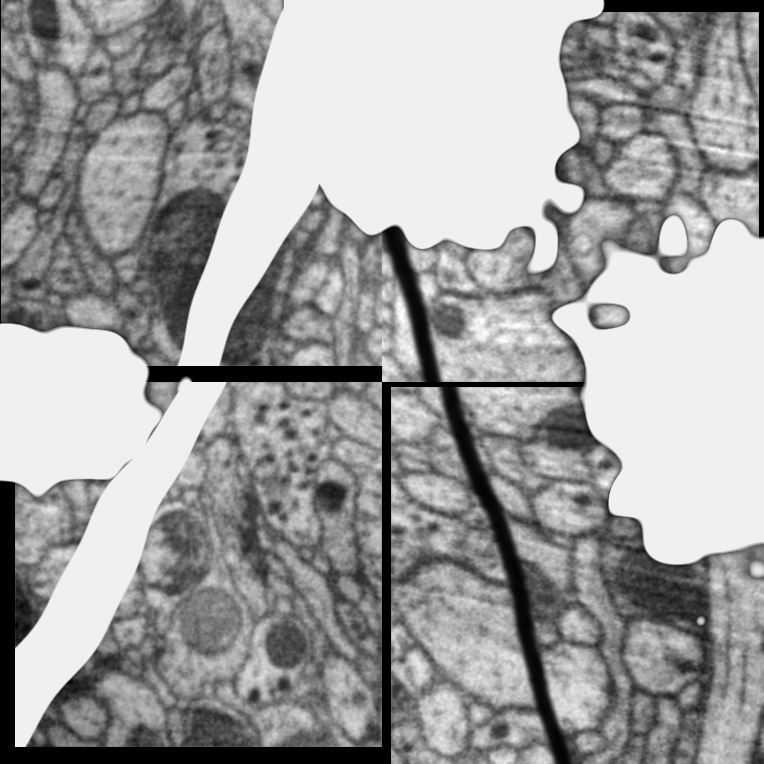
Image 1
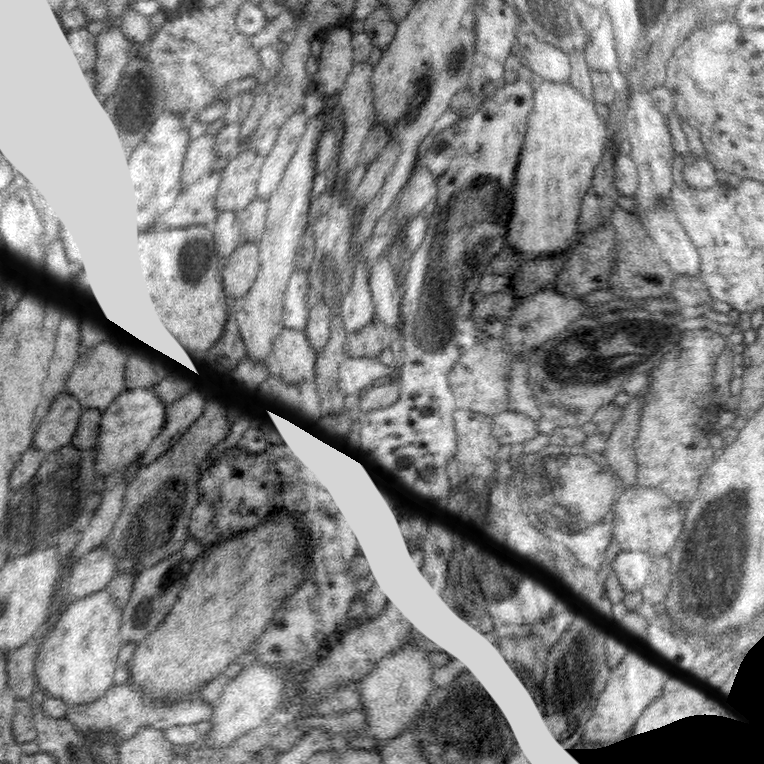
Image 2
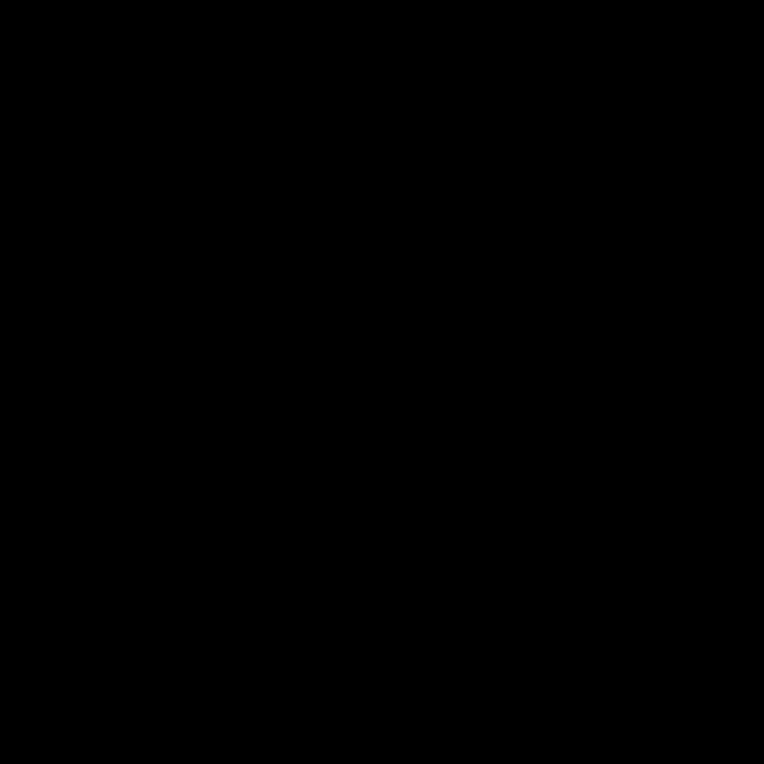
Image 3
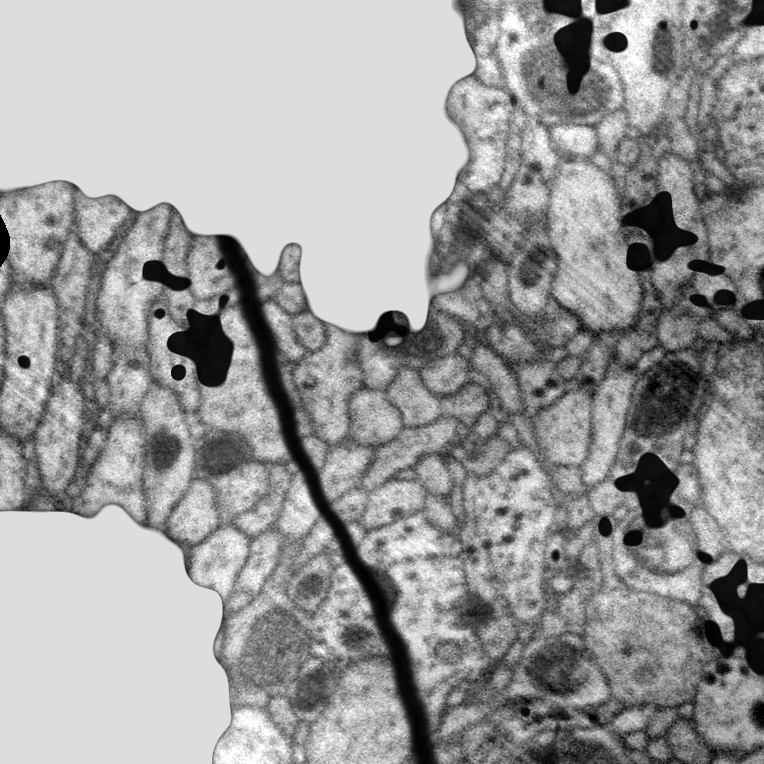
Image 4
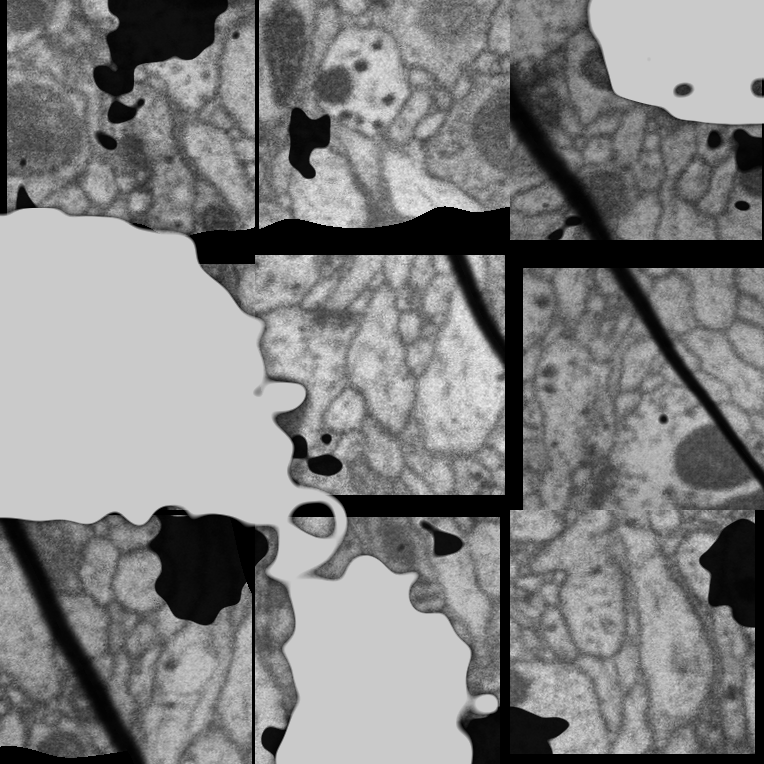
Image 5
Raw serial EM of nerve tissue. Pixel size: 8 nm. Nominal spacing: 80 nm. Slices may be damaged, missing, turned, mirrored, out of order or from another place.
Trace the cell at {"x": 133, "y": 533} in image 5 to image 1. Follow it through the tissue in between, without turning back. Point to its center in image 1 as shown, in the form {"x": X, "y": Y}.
{"x": 650, "y": 581}

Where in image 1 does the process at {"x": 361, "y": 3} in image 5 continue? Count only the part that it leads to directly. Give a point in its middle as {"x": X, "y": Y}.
{"x": 128, "y": 633}

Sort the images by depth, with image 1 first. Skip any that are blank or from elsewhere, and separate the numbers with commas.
1, 2, 4, 5

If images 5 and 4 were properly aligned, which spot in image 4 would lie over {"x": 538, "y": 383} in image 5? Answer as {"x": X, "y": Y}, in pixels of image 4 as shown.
{"x": 544, "y": 505}

